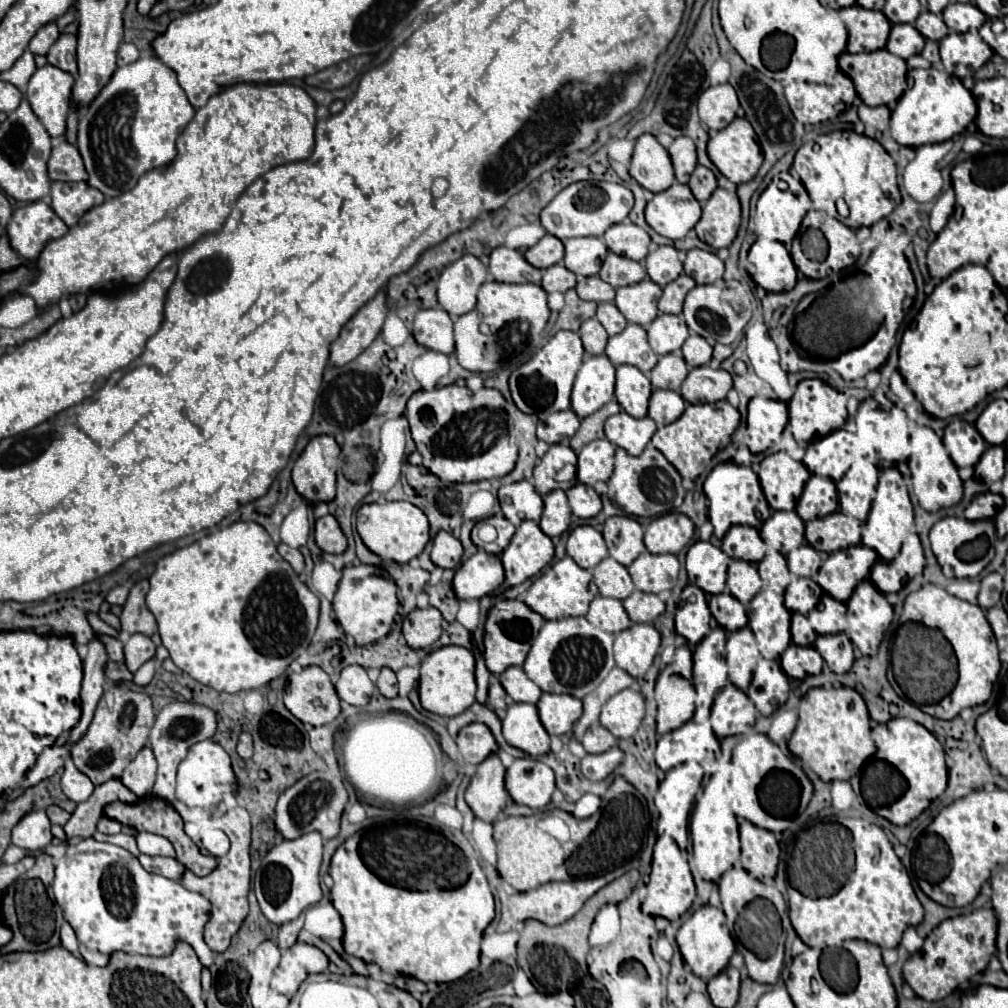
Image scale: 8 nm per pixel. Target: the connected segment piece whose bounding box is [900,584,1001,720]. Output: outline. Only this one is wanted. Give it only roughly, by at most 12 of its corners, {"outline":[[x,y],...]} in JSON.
{"outline":[[934,584],[900,620],[944,632],[958,682],[926,714],[952,720],[990,698],[1001,669],[980,606]]}

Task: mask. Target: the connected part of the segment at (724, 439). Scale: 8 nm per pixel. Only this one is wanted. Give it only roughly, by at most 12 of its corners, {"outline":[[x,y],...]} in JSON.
{"outline":[[728,400],[690,404],[652,444],[694,480],[730,444]]}

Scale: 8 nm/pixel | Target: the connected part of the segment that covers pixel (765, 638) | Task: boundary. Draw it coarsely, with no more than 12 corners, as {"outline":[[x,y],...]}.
{"outline":[[776,596],[748,604],[748,626],[764,658],[790,646],[790,612]]}

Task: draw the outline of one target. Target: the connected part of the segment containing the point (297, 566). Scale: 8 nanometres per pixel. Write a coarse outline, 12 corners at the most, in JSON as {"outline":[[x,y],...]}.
{"outline":[[286,544],[278,546],[280,556],[302,574],[304,558]]}

